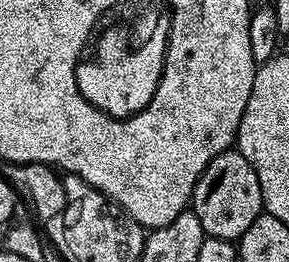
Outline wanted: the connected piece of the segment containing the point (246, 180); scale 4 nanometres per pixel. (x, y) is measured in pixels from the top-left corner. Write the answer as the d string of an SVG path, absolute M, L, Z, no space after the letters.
M236 148L215 155L195 183L191 212L199 215L205 236L236 242L263 213L259 175L255 175L255 167L251 167Z

